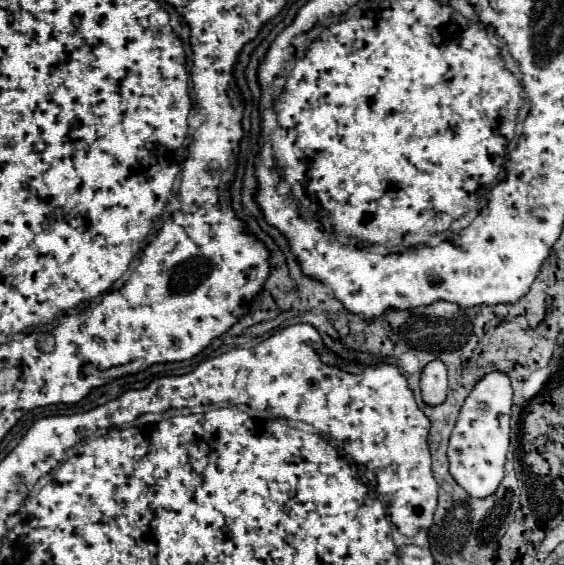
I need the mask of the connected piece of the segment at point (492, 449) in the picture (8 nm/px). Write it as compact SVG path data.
M494 371L488 373L472 389L464 401L458 421L448 441L450 475L470 497L490 497L496 493L504 479L506 451L510 439L510 407L512 407L512 385L508 375Z

